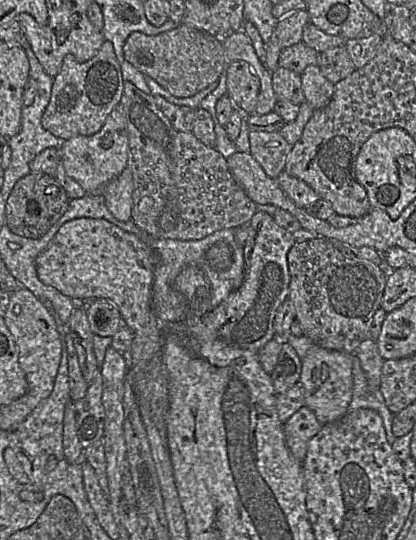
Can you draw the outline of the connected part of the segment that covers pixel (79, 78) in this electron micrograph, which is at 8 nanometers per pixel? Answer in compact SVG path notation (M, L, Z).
M106 40L98 53L86 62L79 62L74 55L68 54L64 57L60 72L54 77L50 102L41 120L42 126L61 141L75 136L94 135L101 130L109 114L120 103L123 89L121 67L110 41Z

